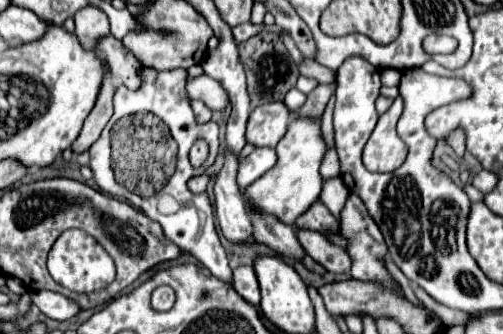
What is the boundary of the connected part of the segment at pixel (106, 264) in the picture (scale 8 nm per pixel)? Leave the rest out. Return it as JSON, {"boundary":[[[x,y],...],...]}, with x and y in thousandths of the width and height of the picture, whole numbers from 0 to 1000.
{"boundary":[[[153,683],[129,689],[113,713],[109,737],[97,754],[93,802],[97,802],[97,814],[101,814],[101,826],[113,850],[121,850],[125,862],[153,874],[153,880],[177,880],[177,874],[189,874],[189,868],[205,868],[231,829],[227,781],[205,749],[205,737],[197,737],[197,725],[189,725],[189,713],[181,713],[177,701],[169,701],[165,689],[153,689]]]}

